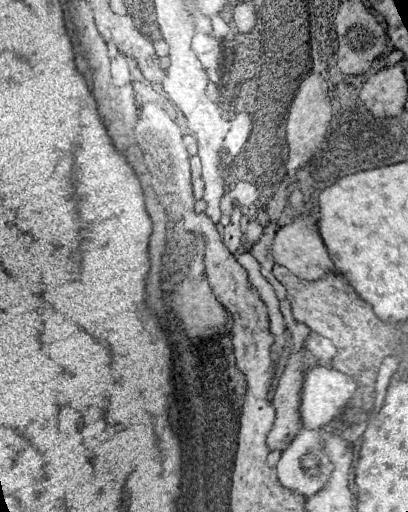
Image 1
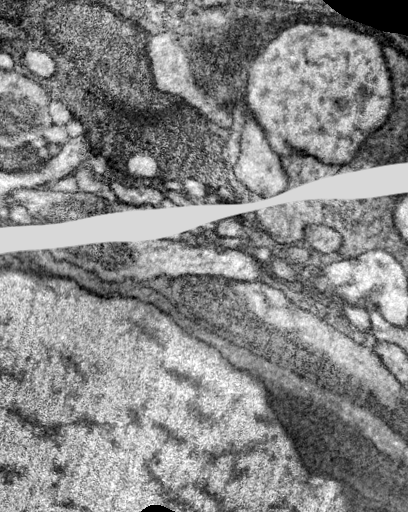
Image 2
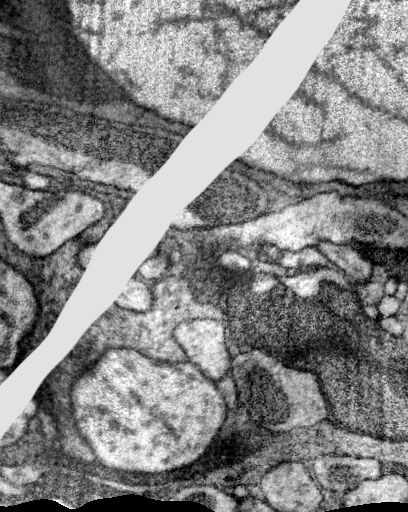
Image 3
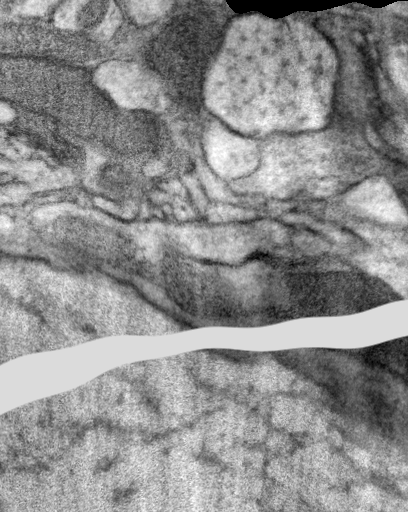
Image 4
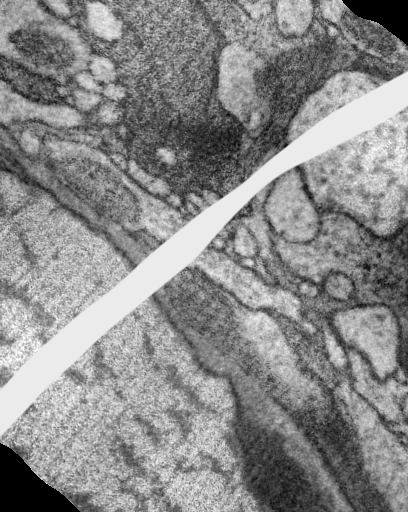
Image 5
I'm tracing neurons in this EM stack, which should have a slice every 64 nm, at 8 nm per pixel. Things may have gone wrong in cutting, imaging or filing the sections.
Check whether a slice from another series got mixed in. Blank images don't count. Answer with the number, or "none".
none

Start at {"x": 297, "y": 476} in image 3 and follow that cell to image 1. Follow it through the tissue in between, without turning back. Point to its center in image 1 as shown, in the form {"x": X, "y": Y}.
{"x": 383, "y": 94}

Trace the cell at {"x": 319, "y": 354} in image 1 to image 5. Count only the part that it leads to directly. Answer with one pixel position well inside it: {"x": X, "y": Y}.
{"x": 340, "y": 287}

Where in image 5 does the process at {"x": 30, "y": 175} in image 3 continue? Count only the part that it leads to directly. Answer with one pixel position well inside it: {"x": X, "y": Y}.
{"x": 335, "y": 354}

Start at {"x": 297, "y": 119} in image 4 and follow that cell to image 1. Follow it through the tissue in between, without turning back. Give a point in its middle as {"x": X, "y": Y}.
{"x": 390, "y": 236}

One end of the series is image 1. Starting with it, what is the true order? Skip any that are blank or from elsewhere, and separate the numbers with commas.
1, 4, 5, 2, 3

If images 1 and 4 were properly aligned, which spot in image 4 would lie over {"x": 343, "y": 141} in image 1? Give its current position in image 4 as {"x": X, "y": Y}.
{"x": 174, "y": 62}

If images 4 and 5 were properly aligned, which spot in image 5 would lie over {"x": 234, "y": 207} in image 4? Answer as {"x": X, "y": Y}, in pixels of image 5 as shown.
{"x": 273, "y": 265}

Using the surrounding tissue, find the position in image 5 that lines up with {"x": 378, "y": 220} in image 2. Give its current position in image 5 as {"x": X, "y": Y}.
{"x": 392, "y": 276}

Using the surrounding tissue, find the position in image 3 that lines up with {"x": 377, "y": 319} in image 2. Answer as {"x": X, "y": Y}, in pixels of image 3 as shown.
{"x": 25, "y": 187}

